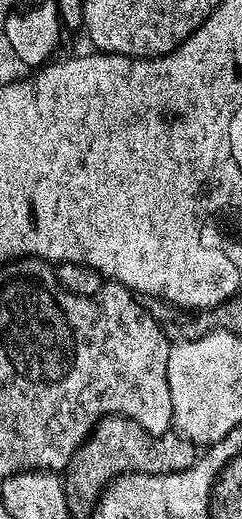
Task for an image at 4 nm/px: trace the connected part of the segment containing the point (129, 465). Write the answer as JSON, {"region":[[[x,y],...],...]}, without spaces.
{"region":[[[104,417],[91,431],[90,437],[71,457],[70,488],[80,493],[88,503],[94,502],[104,487],[121,473],[180,473],[192,469],[197,449],[182,435],[154,437],[134,417]]]}

